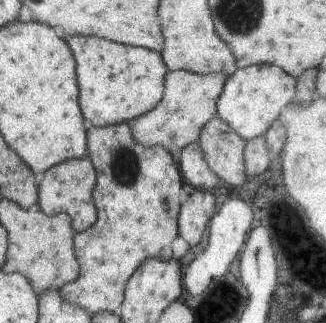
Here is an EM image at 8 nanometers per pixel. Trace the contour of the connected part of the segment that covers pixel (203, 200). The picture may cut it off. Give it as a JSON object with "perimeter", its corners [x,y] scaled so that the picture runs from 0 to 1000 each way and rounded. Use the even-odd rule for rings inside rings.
{"perimeter":[[[613,585],[589,598],[567,628],[558,628],[546,672],[549,728],[589,768],[620,746],[632,700],[663,656],[660,638],[656,594]]]}

